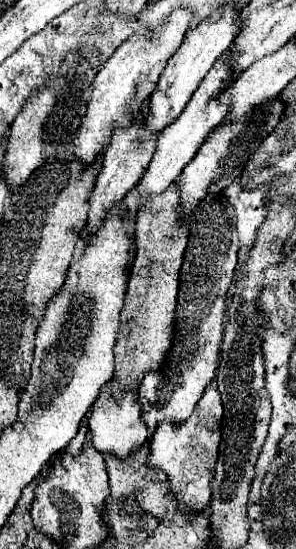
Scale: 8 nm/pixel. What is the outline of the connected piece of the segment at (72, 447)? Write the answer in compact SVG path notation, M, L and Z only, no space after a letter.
M84 419L82 423L80 423L80 429L78 429L78 435L68 443L68 447L62 451L62 453L72 453L72 455L76 455L76 453L80 453L80 449L82 449L82 445L84 445L84 441L86 441L86 433L88 433L88 419Z

